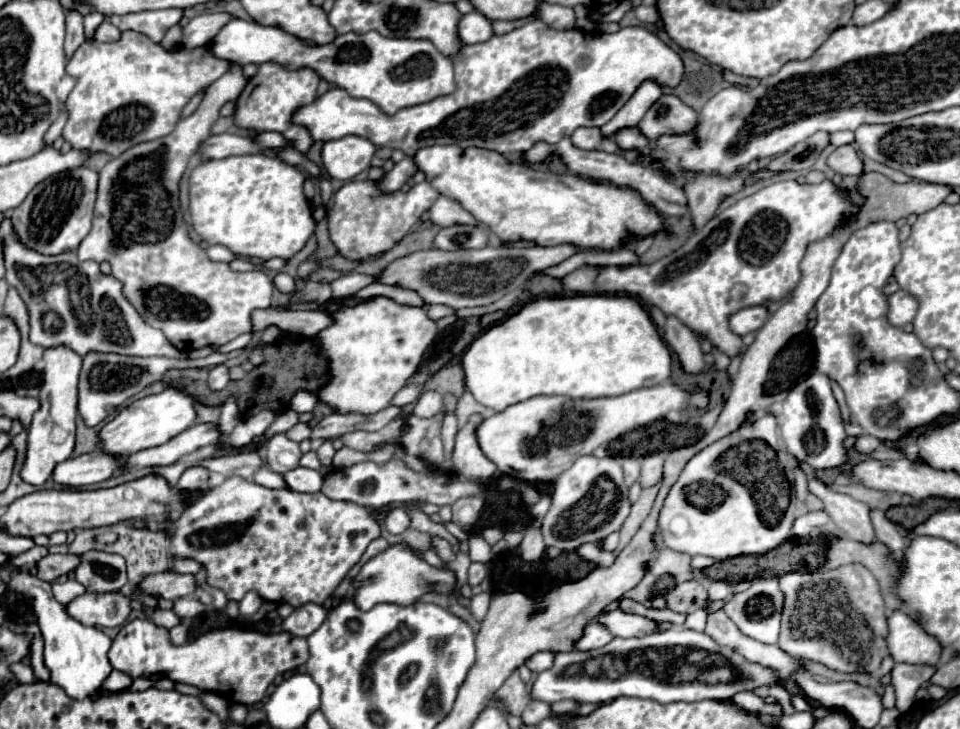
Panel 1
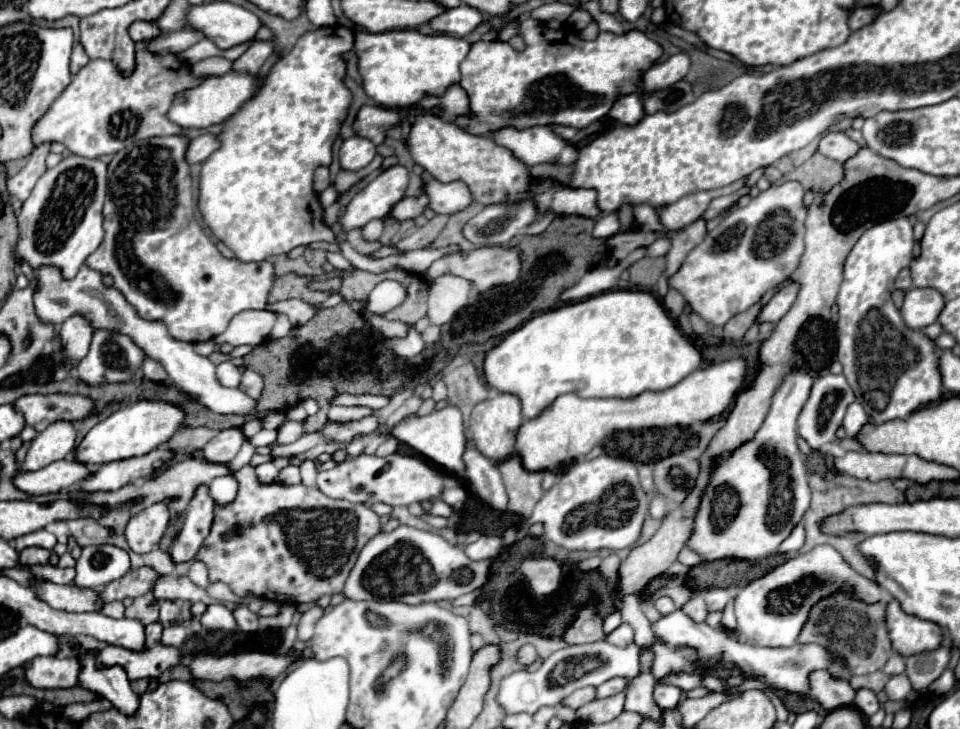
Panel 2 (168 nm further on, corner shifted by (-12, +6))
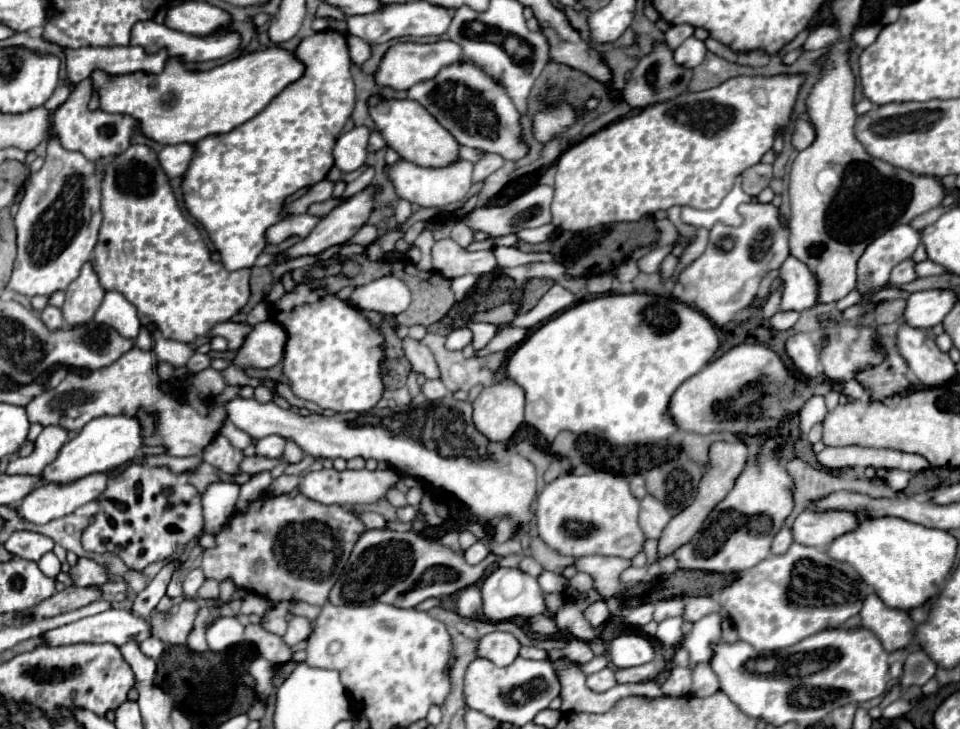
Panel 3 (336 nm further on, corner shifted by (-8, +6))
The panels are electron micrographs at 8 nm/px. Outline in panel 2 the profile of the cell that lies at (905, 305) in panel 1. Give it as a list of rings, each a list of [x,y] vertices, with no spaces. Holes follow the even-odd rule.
[[[911,288],[905,292],[901,316],[907,328],[921,330],[933,324],[943,310],[943,296],[933,288]]]

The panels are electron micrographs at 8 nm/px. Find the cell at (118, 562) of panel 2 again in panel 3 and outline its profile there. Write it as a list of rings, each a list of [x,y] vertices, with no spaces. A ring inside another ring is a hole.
[[[79,558],[77,566],[71,568],[71,580],[75,582],[75,586],[103,584],[107,582],[107,568],[89,558]]]

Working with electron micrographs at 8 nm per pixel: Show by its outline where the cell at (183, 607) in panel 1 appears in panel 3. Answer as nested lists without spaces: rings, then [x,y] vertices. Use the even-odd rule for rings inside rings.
[[[219,618],[207,628],[207,642],[213,652],[223,652],[243,642],[243,624],[237,618]]]

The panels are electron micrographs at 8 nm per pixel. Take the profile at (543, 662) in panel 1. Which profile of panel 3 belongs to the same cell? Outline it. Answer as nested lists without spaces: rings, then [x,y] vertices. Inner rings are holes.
[[[491,632],[489,636],[477,640],[475,654],[477,658],[491,660],[497,666],[507,666],[519,656],[519,648],[521,644],[517,642],[515,636],[507,632]]]

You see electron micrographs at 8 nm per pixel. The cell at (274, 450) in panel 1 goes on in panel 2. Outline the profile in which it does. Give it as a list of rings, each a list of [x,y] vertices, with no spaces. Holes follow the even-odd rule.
[[[305,458],[305,460],[301,460],[299,468],[301,468],[303,484],[305,484],[305,486],[313,486],[313,484],[315,484],[315,476],[317,476],[317,464],[315,464],[315,460]]]

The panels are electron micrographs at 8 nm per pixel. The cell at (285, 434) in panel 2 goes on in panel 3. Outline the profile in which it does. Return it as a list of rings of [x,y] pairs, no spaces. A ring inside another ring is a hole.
[[[267,436],[255,442],[255,454],[263,458],[279,458],[283,454],[285,438],[283,436]]]

